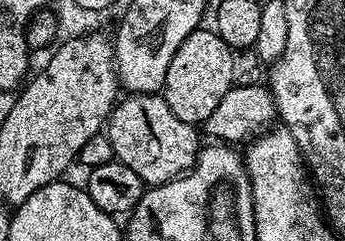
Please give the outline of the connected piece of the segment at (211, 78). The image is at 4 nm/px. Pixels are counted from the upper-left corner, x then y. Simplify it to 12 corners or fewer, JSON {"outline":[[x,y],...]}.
{"outline":[[216,30],[175,49],[163,97],[203,125],[235,85],[232,47]]}

